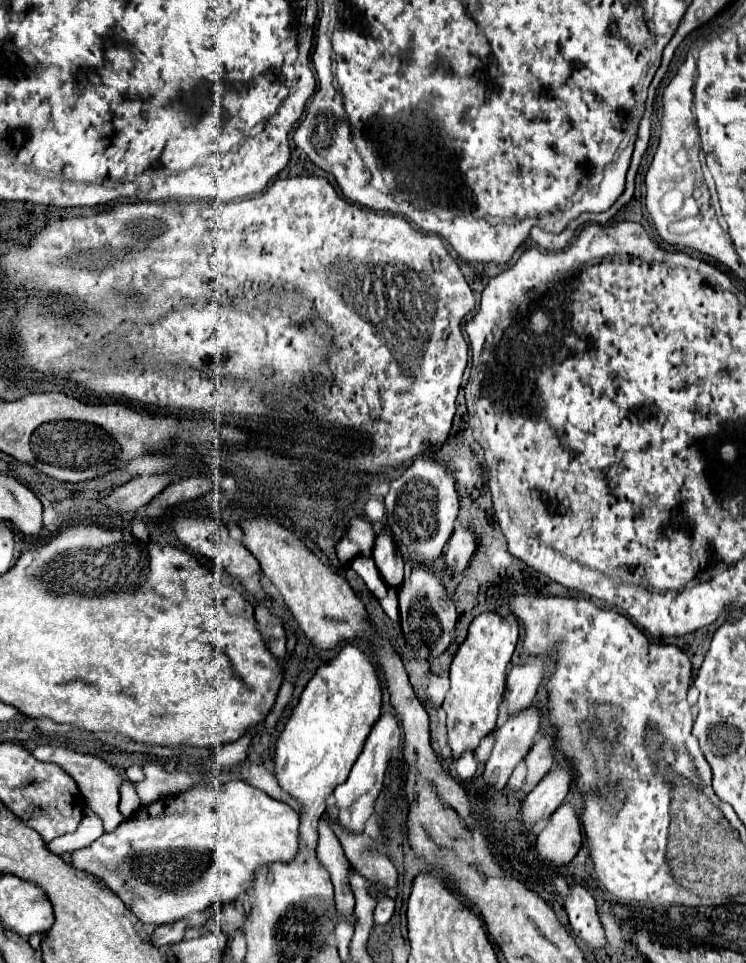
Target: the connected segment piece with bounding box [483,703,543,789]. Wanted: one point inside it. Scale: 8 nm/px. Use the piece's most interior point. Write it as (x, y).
(512, 741)

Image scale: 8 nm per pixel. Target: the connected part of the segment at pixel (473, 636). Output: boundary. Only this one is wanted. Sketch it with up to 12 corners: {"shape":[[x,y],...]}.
{"shape":[[485,611],[451,663],[451,757],[495,729],[513,615]]}

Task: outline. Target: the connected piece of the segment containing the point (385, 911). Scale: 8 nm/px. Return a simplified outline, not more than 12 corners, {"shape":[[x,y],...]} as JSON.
{"shape":[[383,897],[375,907],[377,925],[393,917],[393,899]]}

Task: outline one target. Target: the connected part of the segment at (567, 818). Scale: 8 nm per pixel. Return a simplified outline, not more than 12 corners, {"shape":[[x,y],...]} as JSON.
{"shape":[[565,801],[539,833],[537,851],[565,865],[581,841],[579,809]]}

